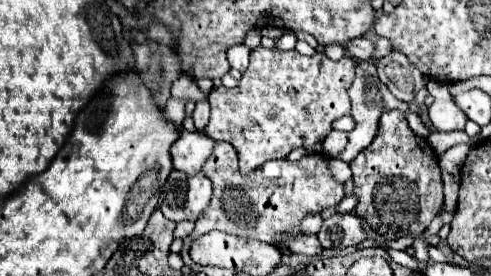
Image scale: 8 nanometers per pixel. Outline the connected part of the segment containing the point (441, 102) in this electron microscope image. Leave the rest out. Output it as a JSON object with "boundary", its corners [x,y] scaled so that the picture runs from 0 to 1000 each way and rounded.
{"boundary":[[[876,286],[868,301],[868,322],[884,351],[884,373],[876,380],[876,438],[884,467],[888,475],[941,475],[949,453],[949,417],[941,417],[941,402],[933,402],[933,388],[925,380],[912,308]]]}

